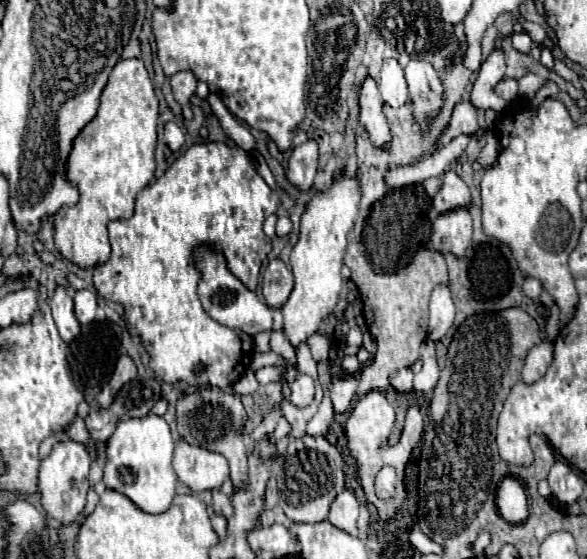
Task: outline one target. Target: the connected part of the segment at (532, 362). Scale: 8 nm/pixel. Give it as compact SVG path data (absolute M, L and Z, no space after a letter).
M549 342L537 344L527 354L527 360L525 360L525 366L523 366L523 382L525 384L537 382L547 372L551 360L553 360L553 344L549 344Z

